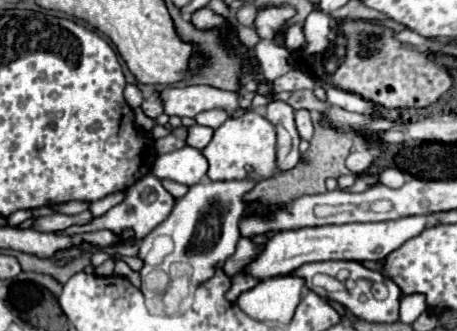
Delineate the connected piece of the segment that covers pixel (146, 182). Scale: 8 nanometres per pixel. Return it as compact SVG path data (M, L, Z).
M147 174L143 178L139 178L131 188L125 190L125 198L121 204L113 206L109 212L105 212L103 216L93 216L87 224L73 224L61 232L55 232L55 234L65 234L65 236L71 236L71 234L87 234L87 232L95 232L95 230L111 230L115 236L121 236L125 230L133 230L133 236L135 236L135 242L143 240L157 224L161 224L173 210L175 206L175 198L163 188L161 180L153 174Z

